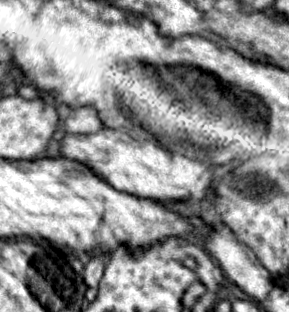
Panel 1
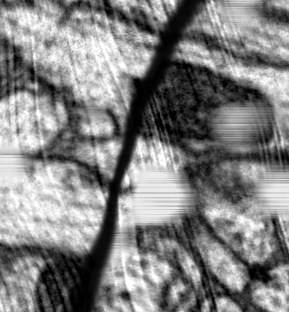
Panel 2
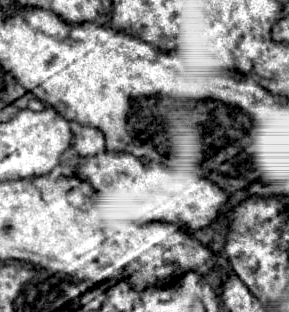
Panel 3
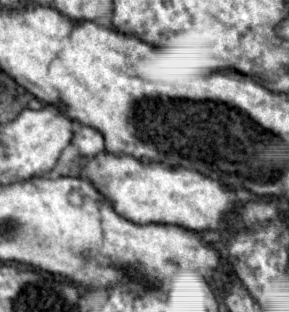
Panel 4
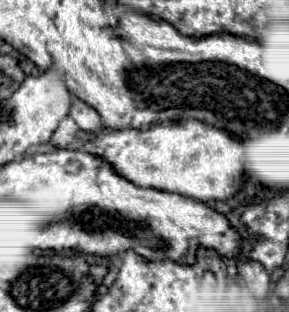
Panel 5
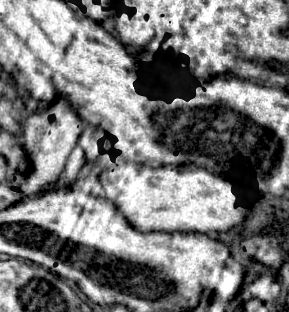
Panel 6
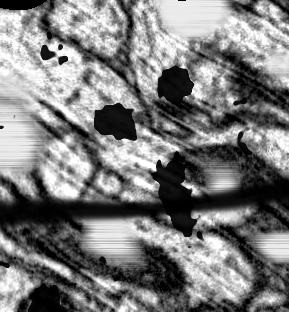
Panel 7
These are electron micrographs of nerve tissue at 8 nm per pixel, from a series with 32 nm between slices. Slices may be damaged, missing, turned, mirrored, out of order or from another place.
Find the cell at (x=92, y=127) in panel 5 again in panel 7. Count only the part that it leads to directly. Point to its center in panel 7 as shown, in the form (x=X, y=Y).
(x=110, y=186)

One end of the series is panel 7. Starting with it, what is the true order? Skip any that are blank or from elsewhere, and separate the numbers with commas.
7, 6, 5, 4, 3, 2, 1

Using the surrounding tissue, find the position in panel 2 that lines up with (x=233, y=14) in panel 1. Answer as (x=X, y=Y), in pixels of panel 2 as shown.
(x=221, y=15)

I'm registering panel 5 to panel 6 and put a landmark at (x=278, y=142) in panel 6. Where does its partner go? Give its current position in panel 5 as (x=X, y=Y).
(x=281, y=91)

